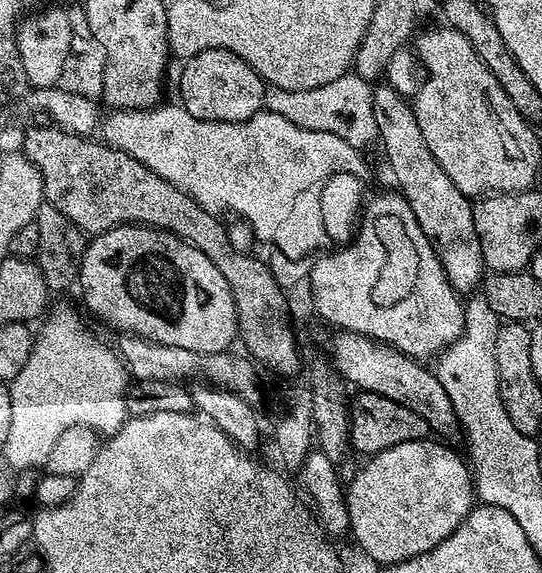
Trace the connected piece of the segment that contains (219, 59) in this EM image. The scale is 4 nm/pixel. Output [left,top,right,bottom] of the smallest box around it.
[178,48,265,122]

